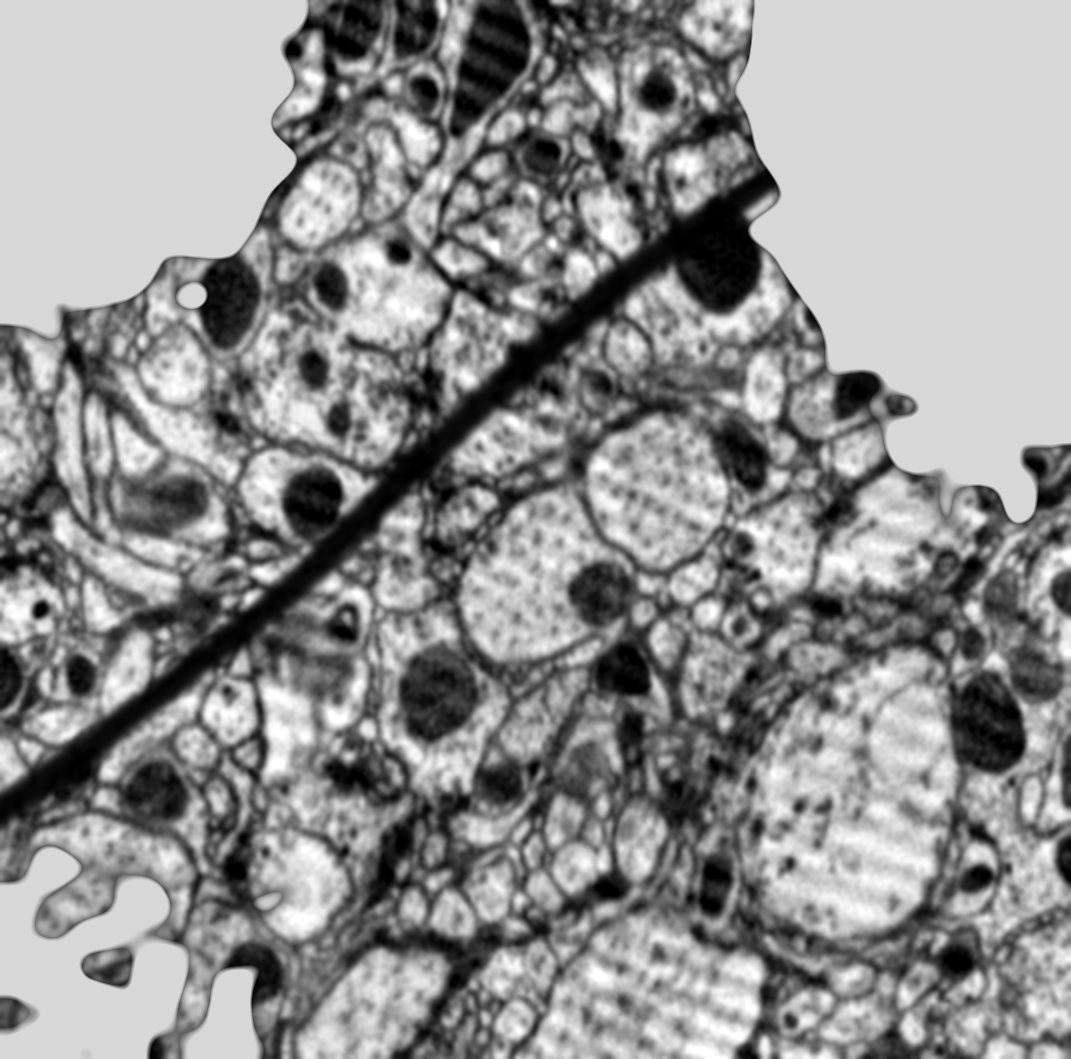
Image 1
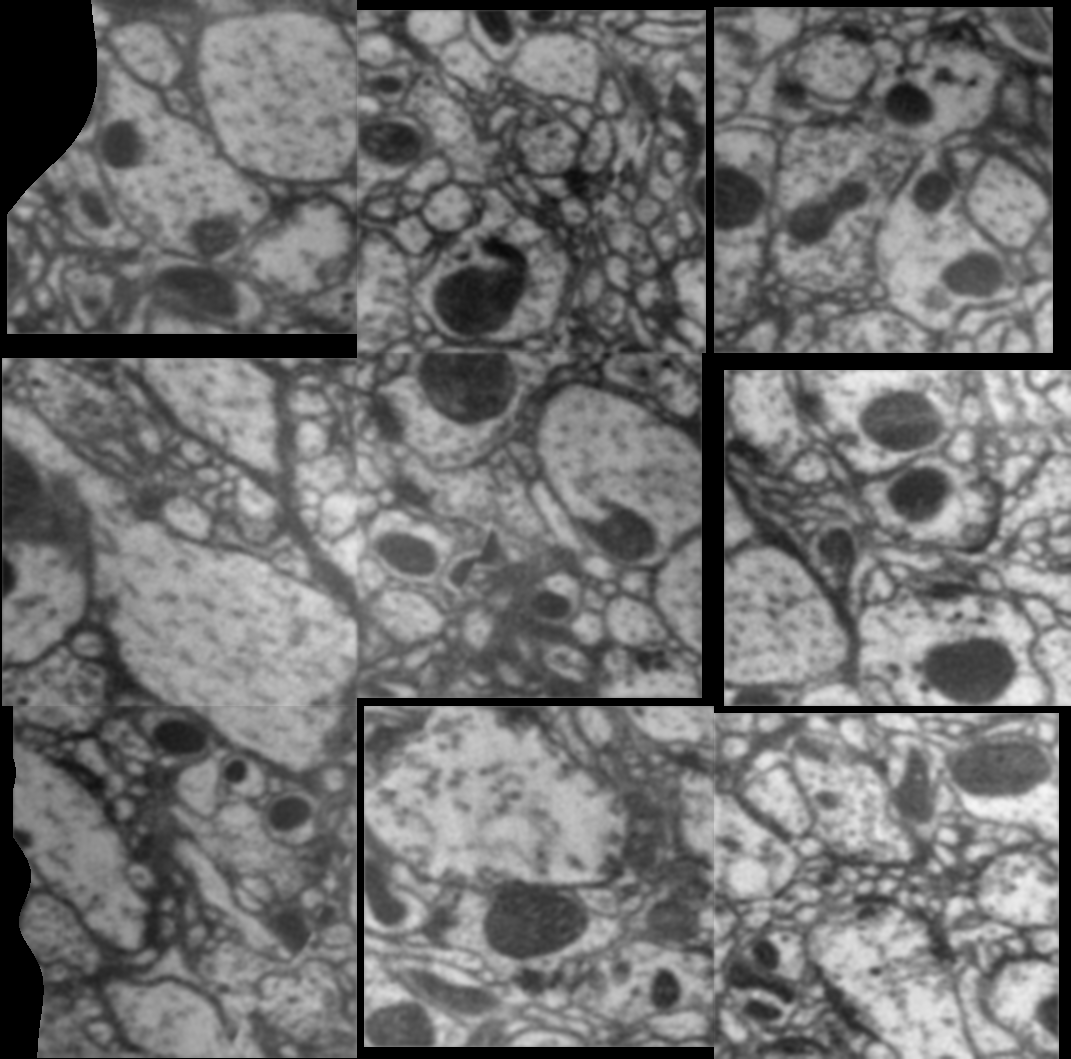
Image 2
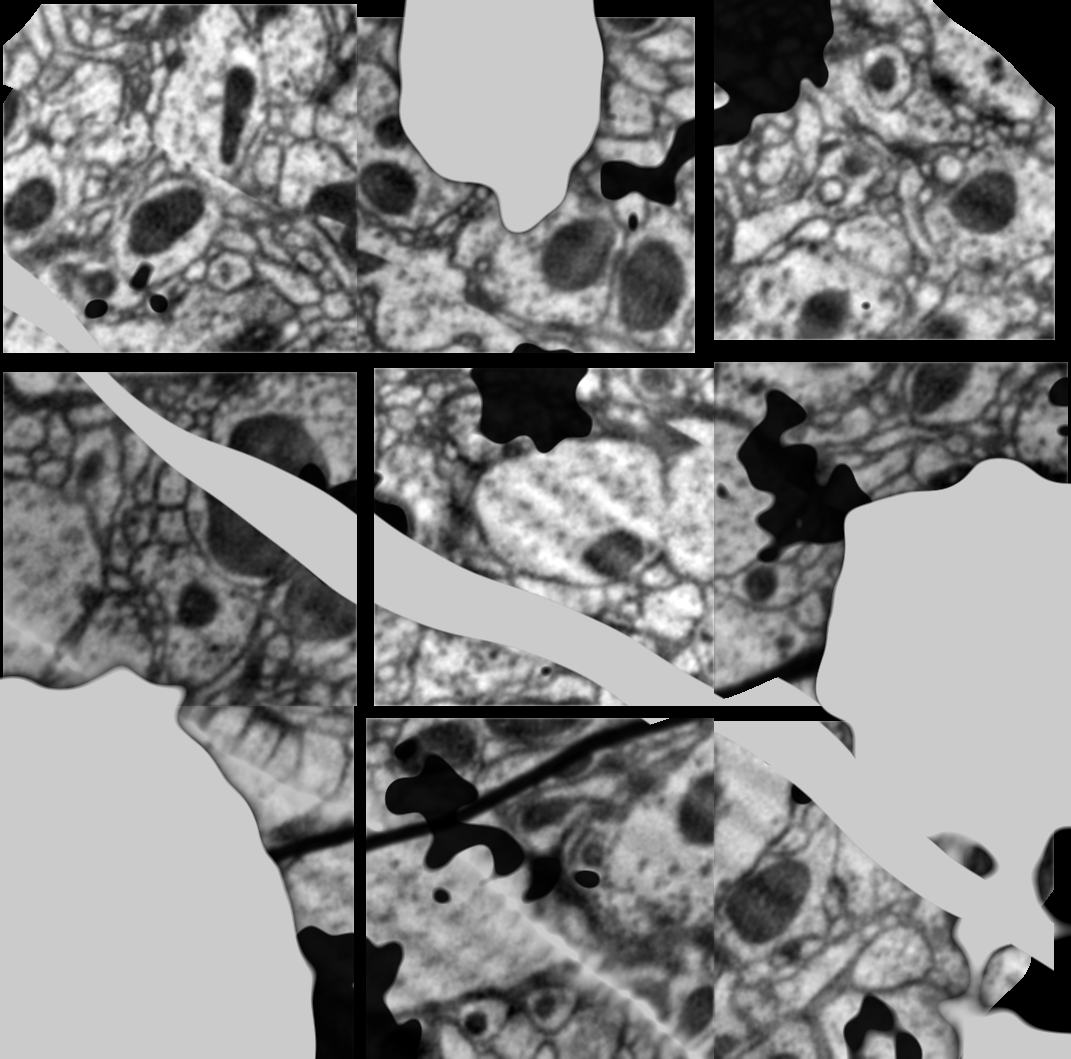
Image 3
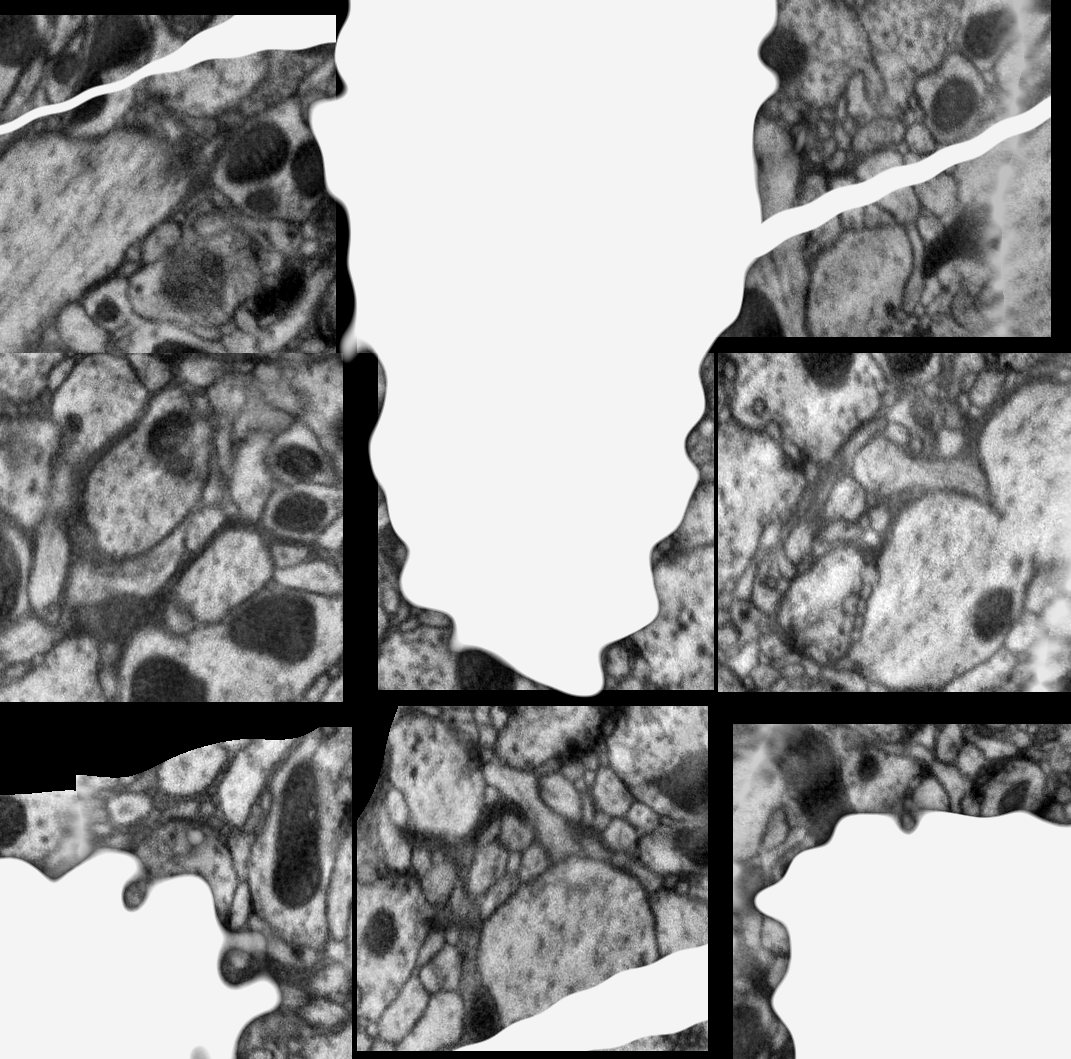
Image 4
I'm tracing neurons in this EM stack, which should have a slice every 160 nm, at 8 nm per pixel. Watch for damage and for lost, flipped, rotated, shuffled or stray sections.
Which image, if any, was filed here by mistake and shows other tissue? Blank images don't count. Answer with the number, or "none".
none

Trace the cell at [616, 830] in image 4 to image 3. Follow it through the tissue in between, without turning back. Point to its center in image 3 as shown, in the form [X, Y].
[138, 526]

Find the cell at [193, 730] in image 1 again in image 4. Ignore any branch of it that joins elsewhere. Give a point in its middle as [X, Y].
[557, 793]

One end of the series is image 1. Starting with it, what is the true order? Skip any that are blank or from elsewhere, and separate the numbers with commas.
1, 2, 3, 4

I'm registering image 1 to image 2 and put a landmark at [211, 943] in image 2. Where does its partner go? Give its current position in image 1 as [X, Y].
[954, 1048]

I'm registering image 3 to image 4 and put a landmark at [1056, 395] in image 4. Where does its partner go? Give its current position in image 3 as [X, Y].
[743, 431]

